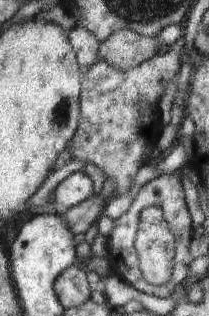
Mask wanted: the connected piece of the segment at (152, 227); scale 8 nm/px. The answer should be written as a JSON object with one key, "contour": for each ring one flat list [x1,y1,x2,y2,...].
{"contour":[[157,206,141,210,134,241,143,279,151,285,165,285,174,268,175,239]]}

